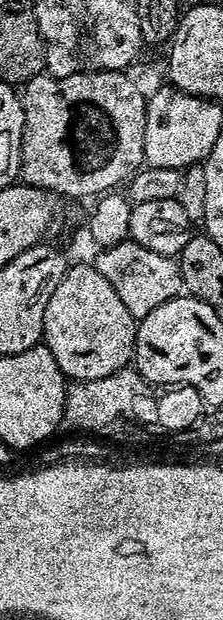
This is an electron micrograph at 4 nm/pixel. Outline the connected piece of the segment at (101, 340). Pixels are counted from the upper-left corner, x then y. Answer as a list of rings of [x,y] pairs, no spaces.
[[[93,263],[78,264],[67,267],[64,278],[60,278],[60,286],[52,290],[52,298],[48,298],[48,310],[44,310],[44,330],[42,340],[44,347],[56,358],[56,366],[60,366],[62,375],[75,380],[104,378],[127,367],[134,359],[134,334],[136,321],[124,302],[112,290],[108,278],[94,269]]]

